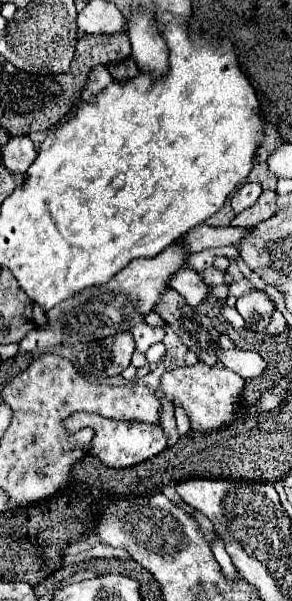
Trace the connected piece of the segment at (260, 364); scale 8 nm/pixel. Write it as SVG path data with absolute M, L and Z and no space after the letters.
M242 349L222 351L220 363L244 379L260 377L267 368L267 362L256 351L242 351Z

